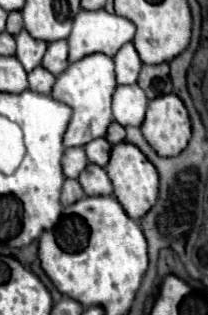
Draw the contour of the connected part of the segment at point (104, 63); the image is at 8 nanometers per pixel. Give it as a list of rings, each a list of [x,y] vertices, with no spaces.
[[[95,53],[95,55],[89,55],[81,61],[71,63],[67,67],[67,71],[63,71],[57,77],[51,97],[61,101],[61,103],[67,103],[73,109],[73,117],[71,117],[69,127],[67,127],[65,137],[63,137],[65,147],[83,147],[97,137],[105,137],[107,127],[113,121],[111,99],[113,99],[115,87],[117,87],[115,63],[111,57],[107,57],[103,53]]]

